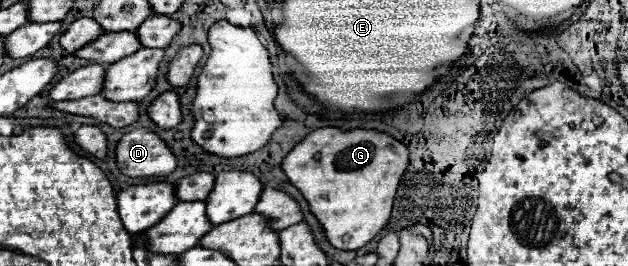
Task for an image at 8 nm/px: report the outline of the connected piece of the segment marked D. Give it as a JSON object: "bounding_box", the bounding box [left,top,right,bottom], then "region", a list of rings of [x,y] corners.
{"bounding_box":[115,128,177,178],"region":[[[147,128],[123,134],[115,148],[115,160],[129,178],[163,178],[177,168],[177,158],[167,144]]]}

